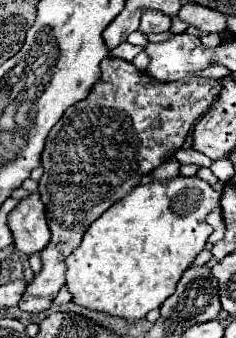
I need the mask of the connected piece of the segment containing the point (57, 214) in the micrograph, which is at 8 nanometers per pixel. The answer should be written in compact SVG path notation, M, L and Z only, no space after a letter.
M112 55L102 59L100 71L102 75L90 89L88 97L68 107L62 119L50 129L46 147L42 151L40 165L44 169L44 175L38 181L38 193L46 205L46 221L48 221L52 239L40 251L40 257L42 257L40 273L32 283L28 283L18 303L18 307L28 313L46 311L52 305L54 297L64 285L64 273L66 273L64 259L66 255L72 253L74 247L80 245L82 235L90 227L90 223L98 219L110 205L120 201L128 191L132 191L142 181L144 175L152 173L160 163L164 163L170 153L180 149L188 131L210 109L212 101L220 93L218 79L192 77L192 79L182 79L172 83L160 83L160 81L152 81L152 77L148 77L146 71L138 71L132 63Z

